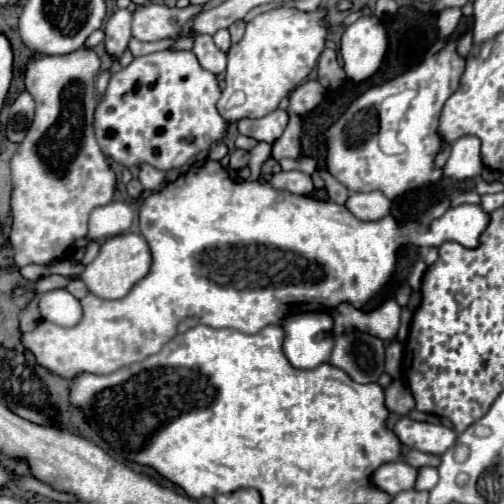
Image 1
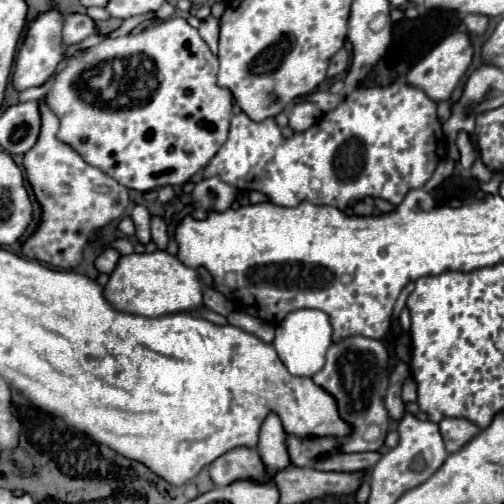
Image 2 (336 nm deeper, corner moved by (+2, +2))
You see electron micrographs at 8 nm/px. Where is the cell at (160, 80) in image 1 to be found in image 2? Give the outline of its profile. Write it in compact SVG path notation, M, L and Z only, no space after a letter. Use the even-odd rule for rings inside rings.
M173 17L173 19L159 21L153 27L143 29L139 35L125 35L125 37L117 37L117 39L105 39L99 45L85 49L81 55L73 57L69 61L69 65L57 75L51 91L45 95L45 101L55 111L55 115L61 119L61 127L59 127L59 133L57 133L59 141L75 147L75 151L79 151L79 155L83 155L83 159L87 163L91 163L93 167L99 167L101 171L111 175L115 181L123 183L127 189L151 191L151 189L165 187L165 185L183 185L197 171L201 171L215 157L219 147L225 143L227 131L229 131L229 121L231 121L231 107L233 105L231 105L231 93L217 85L217 69L219 69L219 61L209 51L207 43L199 37L197 29L193 29L181 17Z

